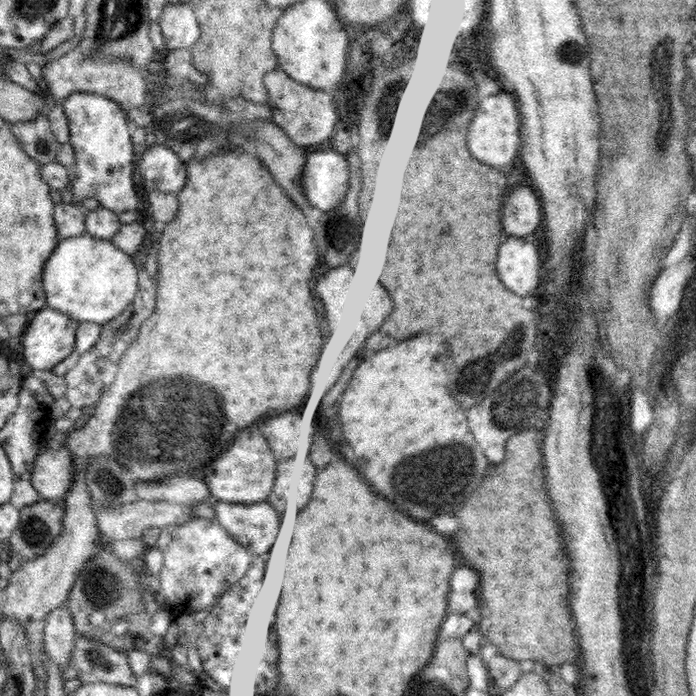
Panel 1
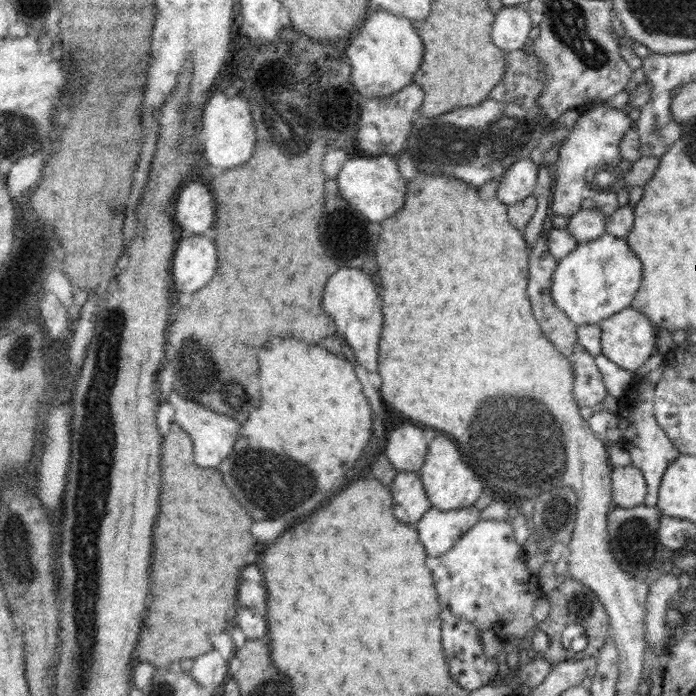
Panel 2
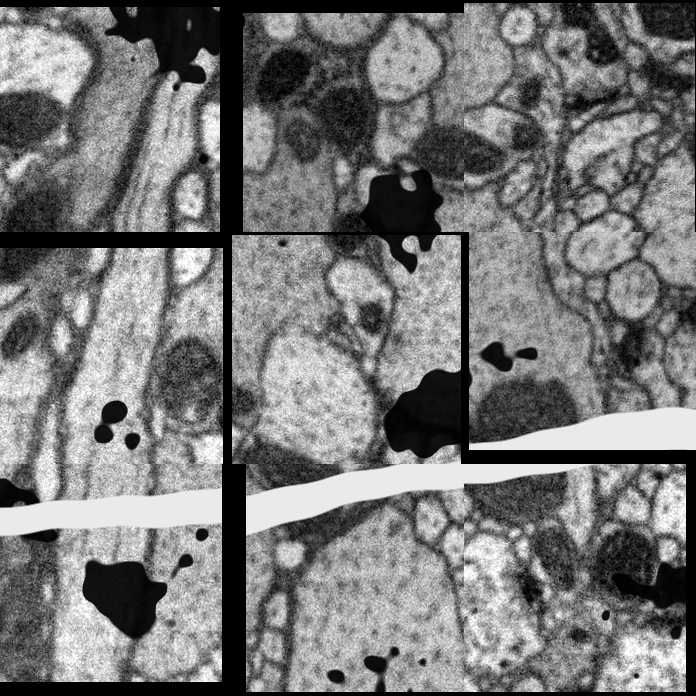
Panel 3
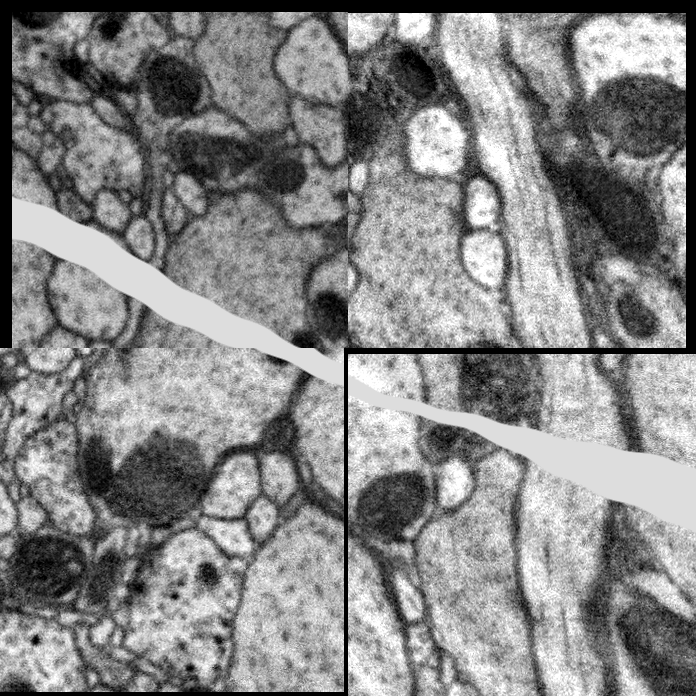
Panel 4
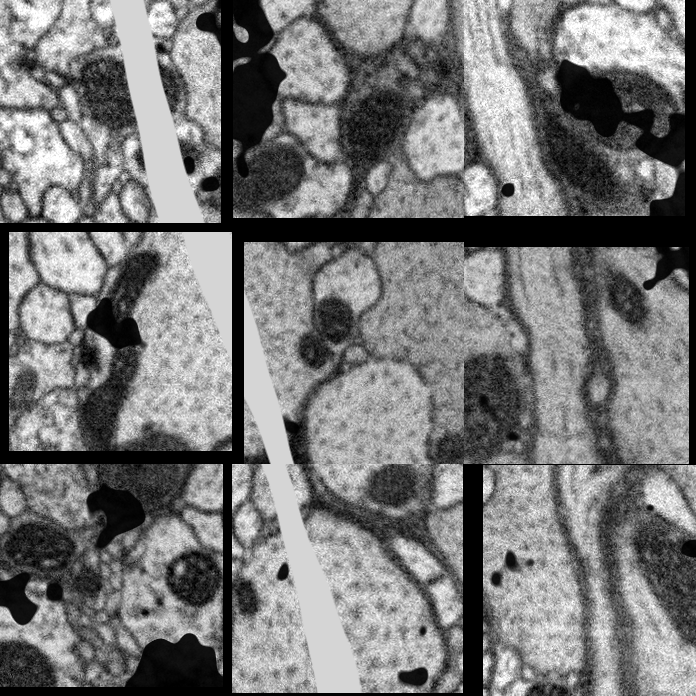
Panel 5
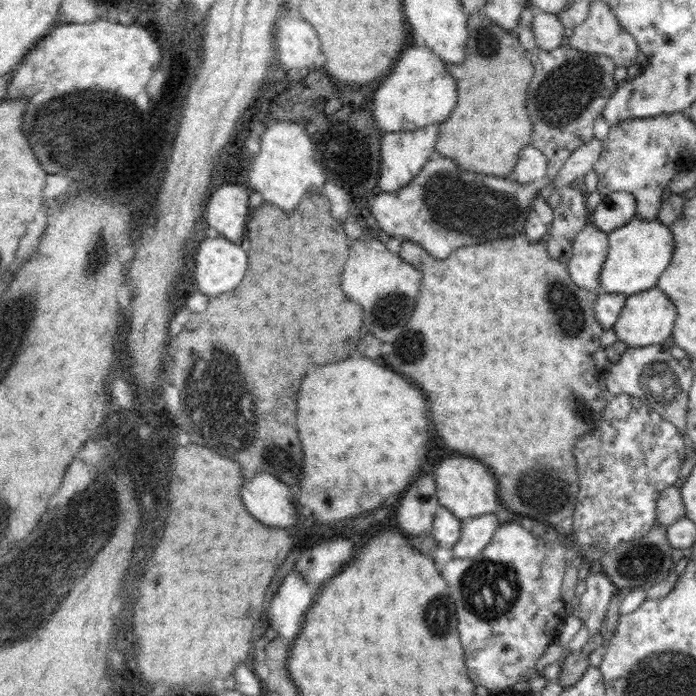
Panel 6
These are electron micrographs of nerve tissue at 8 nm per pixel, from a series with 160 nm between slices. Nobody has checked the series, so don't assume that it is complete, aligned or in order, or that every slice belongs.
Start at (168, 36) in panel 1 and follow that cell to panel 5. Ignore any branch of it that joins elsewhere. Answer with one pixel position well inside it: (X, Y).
(160, 20)

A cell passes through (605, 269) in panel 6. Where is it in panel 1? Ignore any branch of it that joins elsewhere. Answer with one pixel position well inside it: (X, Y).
(91, 279)

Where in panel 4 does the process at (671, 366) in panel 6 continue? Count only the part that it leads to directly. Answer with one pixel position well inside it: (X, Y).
(38, 399)

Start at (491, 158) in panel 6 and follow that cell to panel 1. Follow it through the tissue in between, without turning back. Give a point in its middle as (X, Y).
(235, 50)

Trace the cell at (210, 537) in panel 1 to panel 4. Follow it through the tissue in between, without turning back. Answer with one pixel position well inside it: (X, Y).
(184, 598)

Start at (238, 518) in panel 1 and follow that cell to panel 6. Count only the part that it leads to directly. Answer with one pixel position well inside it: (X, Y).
(476, 533)

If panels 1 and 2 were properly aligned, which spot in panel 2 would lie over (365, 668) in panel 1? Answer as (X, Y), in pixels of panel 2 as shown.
(335, 667)

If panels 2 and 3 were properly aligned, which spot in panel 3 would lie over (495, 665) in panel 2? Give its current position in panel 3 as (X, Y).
(485, 678)

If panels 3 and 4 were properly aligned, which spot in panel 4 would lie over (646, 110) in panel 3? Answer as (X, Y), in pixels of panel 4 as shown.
(68, 101)

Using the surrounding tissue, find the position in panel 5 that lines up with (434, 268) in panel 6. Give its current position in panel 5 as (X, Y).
(293, 272)

